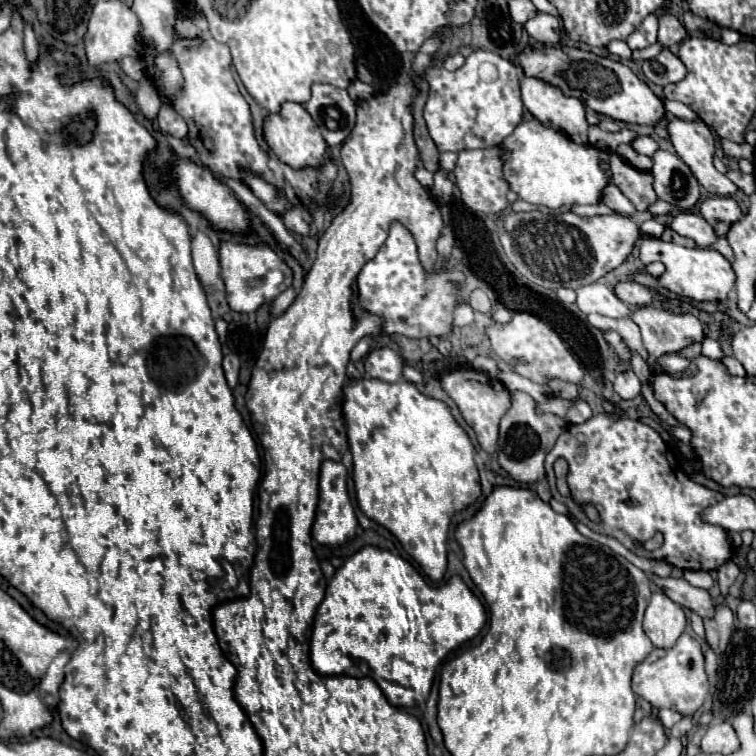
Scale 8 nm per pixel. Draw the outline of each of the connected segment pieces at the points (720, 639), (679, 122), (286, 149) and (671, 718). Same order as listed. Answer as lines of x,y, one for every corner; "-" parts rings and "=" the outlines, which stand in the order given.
726,605
716,607
716,615
712,619
704,619
706,629
706,643
712,647
712,651
722,657
732,635
732,623
734,615
=
670,119
668,125
666,125
668,133
670,133
670,141
678,153
678,157
692,169
694,177
698,179
698,183
710,191
712,195
720,195
720,197
728,197
728,195
734,195
738,191
738,187
726,177
722,175
720,171
716,171
714,163
712,163
712,155
714,155
714,137
712,137
712,131
706,127
706,123
702,123
700,119
696,121
684,121
684,119
=
294,101
282,103
278,113
270,113
264,119
262,129
264,129
264,139
270,145
270,149
286,165
290,165
294,169
302,169
302,167
316,167
316,165
320,165
324,161
328,145
324,143
318,125
314,123
310,113
300,103
294,103
=
662,709
662,711
660,711
660,721
664,723
664,727
672,727
672,725
678,723
680,719
684,719
684,715
678,713
678,711
674,711
674,709

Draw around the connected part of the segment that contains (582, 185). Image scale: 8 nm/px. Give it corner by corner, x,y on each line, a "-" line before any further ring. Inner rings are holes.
536,119
522,121
498,149
504,161
502,173
510,189
524,201
558,209
562,205
598,203
602,189
612,181
610,153
594,145
580,145
566,135
540,125
-
606,165
606,169
602,169

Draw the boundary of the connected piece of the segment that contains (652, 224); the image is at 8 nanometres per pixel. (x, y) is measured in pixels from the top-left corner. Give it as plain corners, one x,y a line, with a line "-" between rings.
651,219
640,225
640,232
642,235
660,238
665,227
665,225
656,222
654,219

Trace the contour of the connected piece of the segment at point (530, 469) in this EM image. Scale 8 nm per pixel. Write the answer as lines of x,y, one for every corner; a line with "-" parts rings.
512,391
512,407
500,421
500,441
498,441
498,461
500,465
522,483
534,483
542,479
544,473
544,459
548,451
554,447
558,435
564,431
566,423
552,415
540,413
536,409
536,401
522,391

